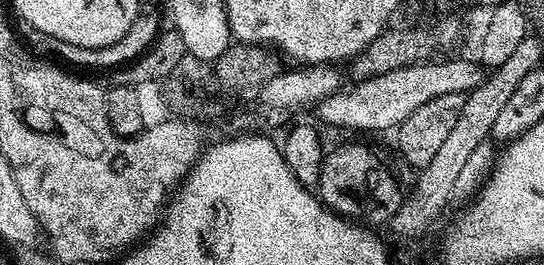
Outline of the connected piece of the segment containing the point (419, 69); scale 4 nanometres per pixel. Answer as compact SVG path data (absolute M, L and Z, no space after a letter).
M455 57L426 61L419 65L410 65L406 69L386 71L386 75L357 80L352 83L356 85L350 86L351 84L349 84L347 87L341 87L334 95L330 95L320 102L318 114L320 113L321 119L326 124L333 125L336 129L358 129L362 133L384 133L387 129L395 130L403 121L410 119L410 115L414 115L414 111L418 111L418 107L422 107L422 103L430 103L430 99L438 99L438 95L454 95L455 93L467 95L484 82L486 76L484 65L475 60L472 62L467 61L464 57Z

